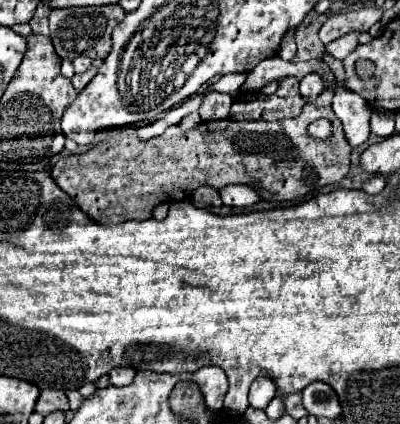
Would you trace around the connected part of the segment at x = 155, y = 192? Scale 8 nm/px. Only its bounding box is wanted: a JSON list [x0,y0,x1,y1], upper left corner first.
[51,90,351,224]

